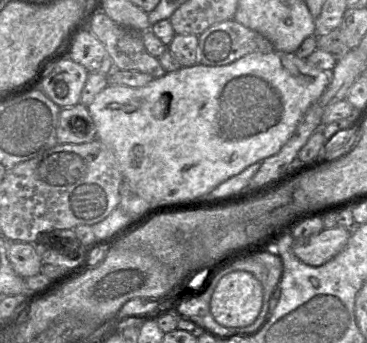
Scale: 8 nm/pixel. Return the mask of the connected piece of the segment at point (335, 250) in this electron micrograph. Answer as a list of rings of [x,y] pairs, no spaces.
[[[338,225],[332,229],[324,228],[319,233],[295,239],[292,251],[303,263],[311,267],[322,266],[342,251],[351,231]]]

